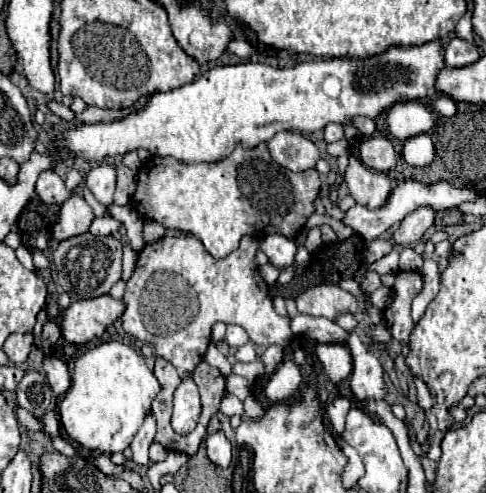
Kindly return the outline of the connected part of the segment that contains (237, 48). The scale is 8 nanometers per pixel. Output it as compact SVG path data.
M231 39L231 41L227 43L227 51L229 51L229 53L235 53L235 55L239 55L239 57L249 57L249 55L253 53L253 47L251 47L245 39Z

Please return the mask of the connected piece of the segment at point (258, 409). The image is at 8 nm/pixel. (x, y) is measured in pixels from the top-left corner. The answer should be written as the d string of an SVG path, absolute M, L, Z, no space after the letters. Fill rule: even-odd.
M249 395L243 403L245 403L245 415L247 415L247 417L251 417L251 419L255 419L255 417L263 415L263 411L265 411L265 409L263 409L263 405L261 405L253 395Z

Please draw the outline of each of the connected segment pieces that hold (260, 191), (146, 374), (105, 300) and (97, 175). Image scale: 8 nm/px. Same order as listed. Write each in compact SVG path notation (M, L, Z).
M265 143L253 149L245 149L239 145L229 157L217 163L187 165L173 159L155 159L155 163L159 163L159 167L151 169L151 173L139 171L137 175L137 191L133 195L135 209L145 219L159 221L167 229L179 229L195 235L203 241L205 249L217 259L223 259L231 251L235 251L243 235L259 235L259 231L263 229L271 229L271 233L281 233L289 239L295 239L307 223L307 219L311 217L311 213L315 211L313 203L319 197L321 187L317 169L307 169L303 173L283 169L281 165L277 165L277 161L271 159Z
M107 341L77 357L71 373L71 389L59 403L59 419L69 437L81 447L109 455L123 453L151 411L159 389L159 381L137 351L125 343Z
M109 295L75 301L61 313L61 337L75 345L101 337L103 331L121 317L123 309L123 301Z
M99 163L91 167L85 177L85 185L91 189L95 199L103 205L113 203L113 191L117 183L117 169L113 163Z

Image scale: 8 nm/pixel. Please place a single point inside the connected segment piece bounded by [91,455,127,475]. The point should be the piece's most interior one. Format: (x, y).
(104, 463)

